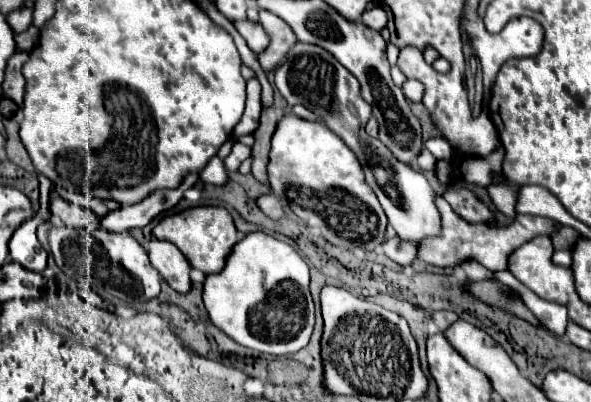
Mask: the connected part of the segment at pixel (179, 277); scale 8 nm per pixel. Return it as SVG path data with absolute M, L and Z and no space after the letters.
M151 240L147 242L147 254L153 268L161 274L163 280L169 282L171 288L175 288L177 292L187 292L191 288L191 266L177 246L165 240Z

